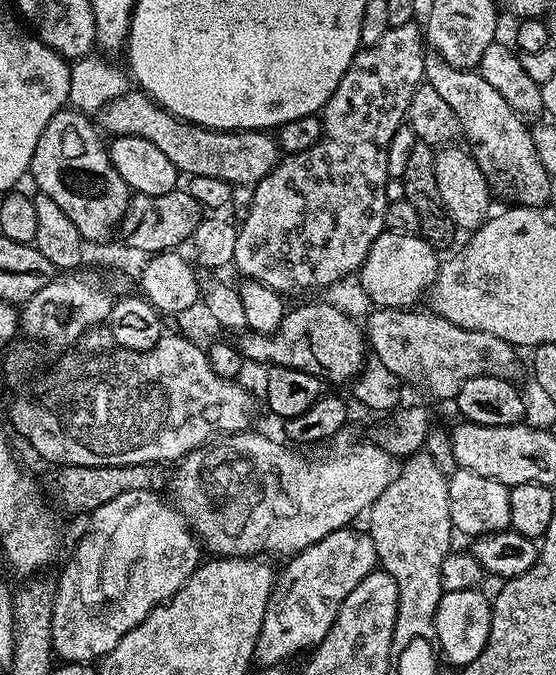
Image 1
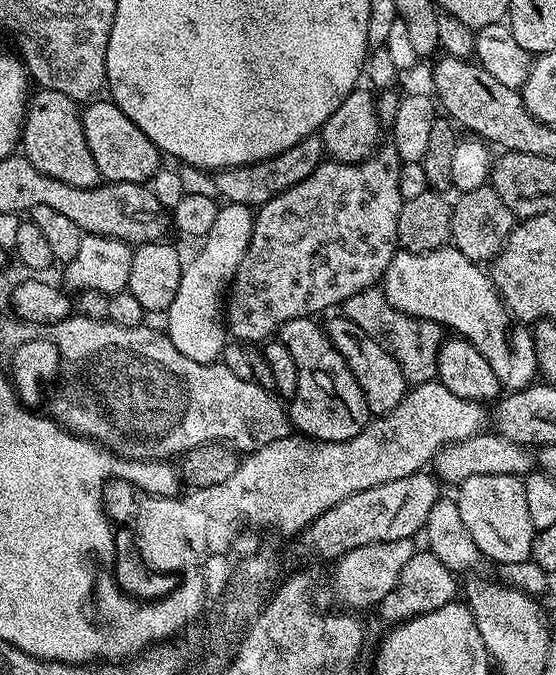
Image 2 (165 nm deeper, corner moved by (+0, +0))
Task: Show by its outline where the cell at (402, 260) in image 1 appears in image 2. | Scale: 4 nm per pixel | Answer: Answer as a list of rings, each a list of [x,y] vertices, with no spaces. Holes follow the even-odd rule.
[[[445,246],[429,252],[405,252],[397,250],[392,256],[388,269],[382,277],[382,291],[392,307],[404,312],[407,316],[416,316],[419,320],[429,320],[445,330],[453,328],[455,335],[468,339],[470,343],[490,362],[490,370],[498,374],[501,385],[508,390],[526,388],[537,379],[536,351],[532,341],[532,333],[527,327],[521,326],[511,312],[504,307],[503,298],[494,291],[492,277],[484,272],[479,263],[466,254],[459,252],[454,246]]]

